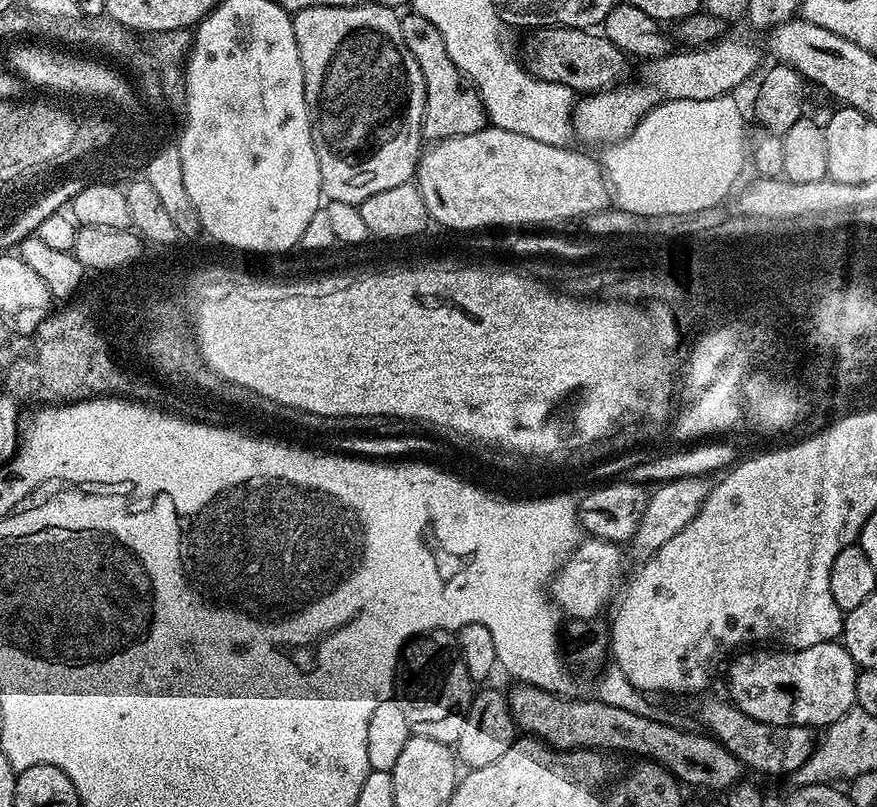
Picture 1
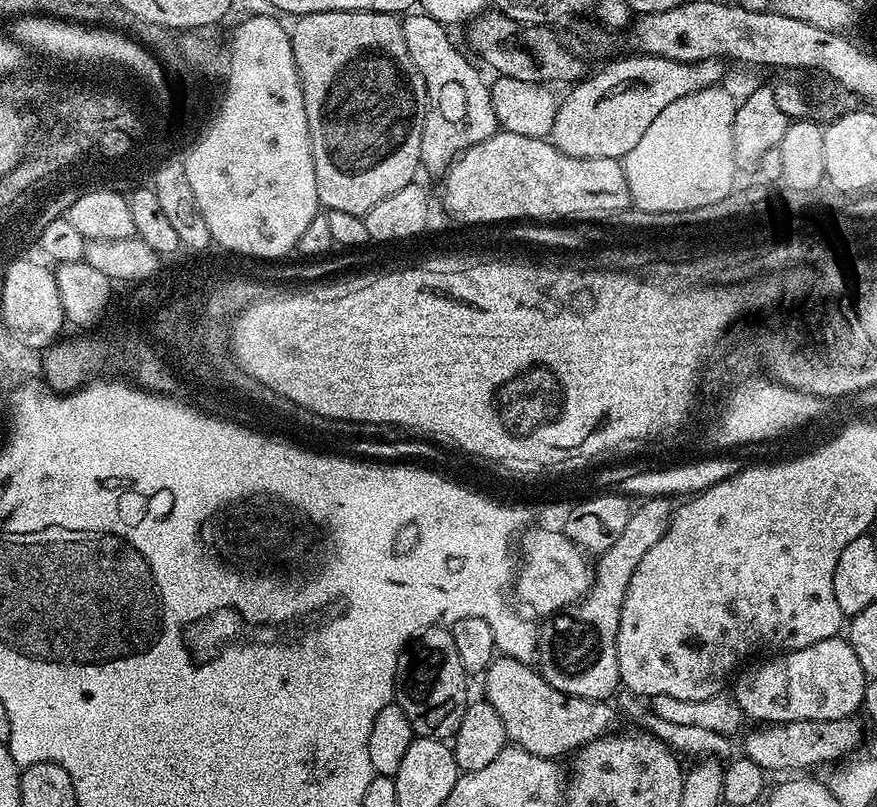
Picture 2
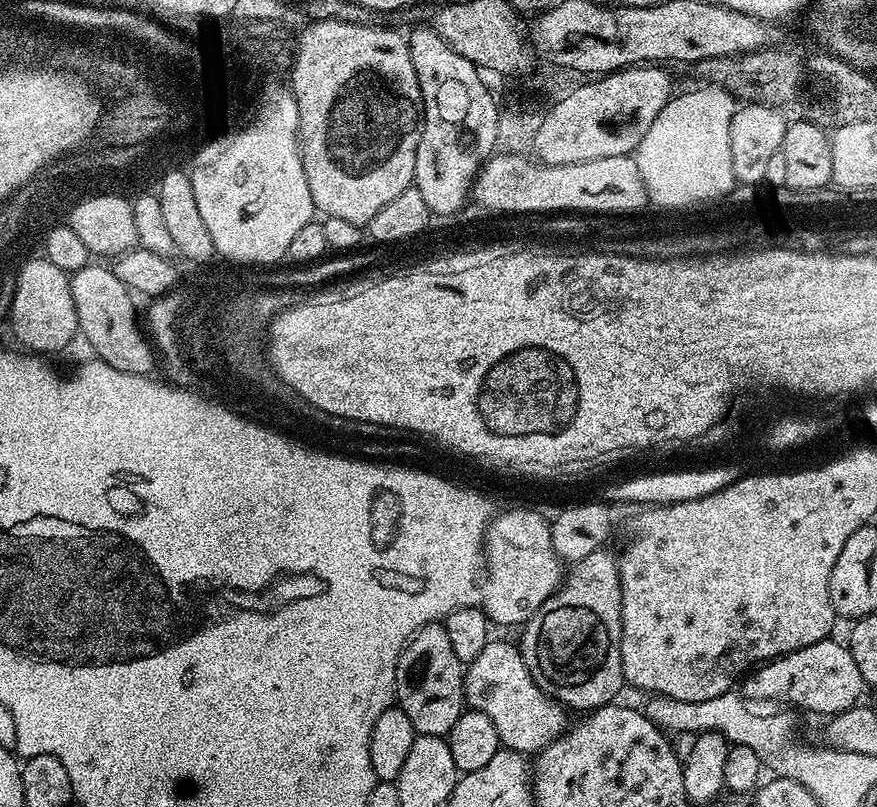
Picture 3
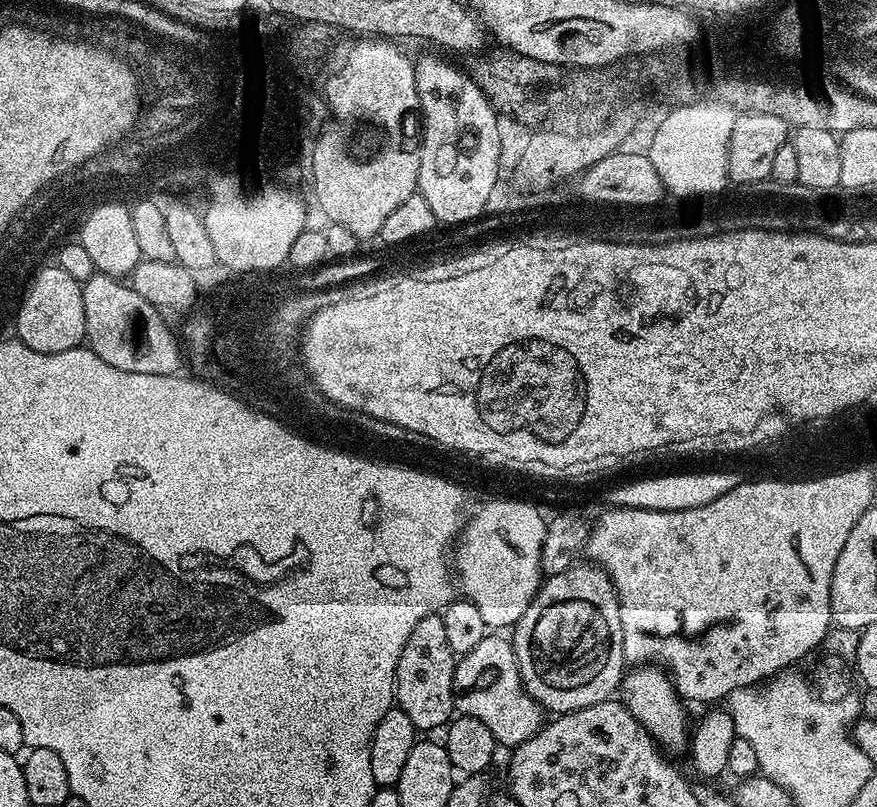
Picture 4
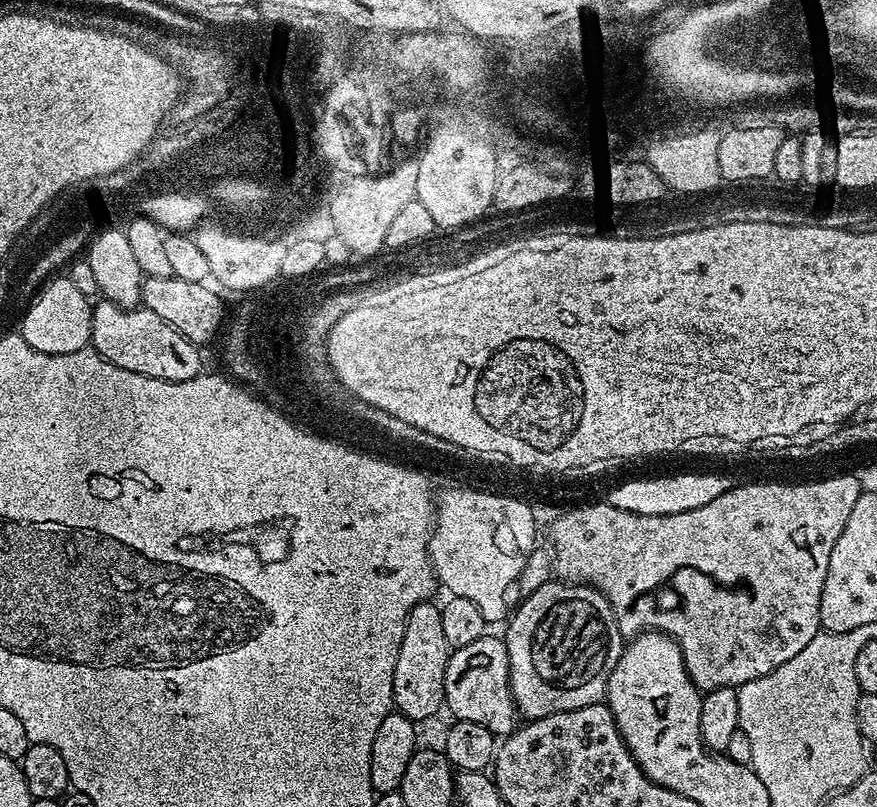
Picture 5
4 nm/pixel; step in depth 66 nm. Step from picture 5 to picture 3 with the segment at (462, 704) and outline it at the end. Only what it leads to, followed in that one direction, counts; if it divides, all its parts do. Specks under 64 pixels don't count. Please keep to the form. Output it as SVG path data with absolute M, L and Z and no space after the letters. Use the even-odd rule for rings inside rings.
M489 639L488 645L466 666L464 674L464 699L473 712L486 714L498 730L501 745L511 752L535 754L542 751L569 727L569 709L550 698L530 678L526 662L515 643Z

